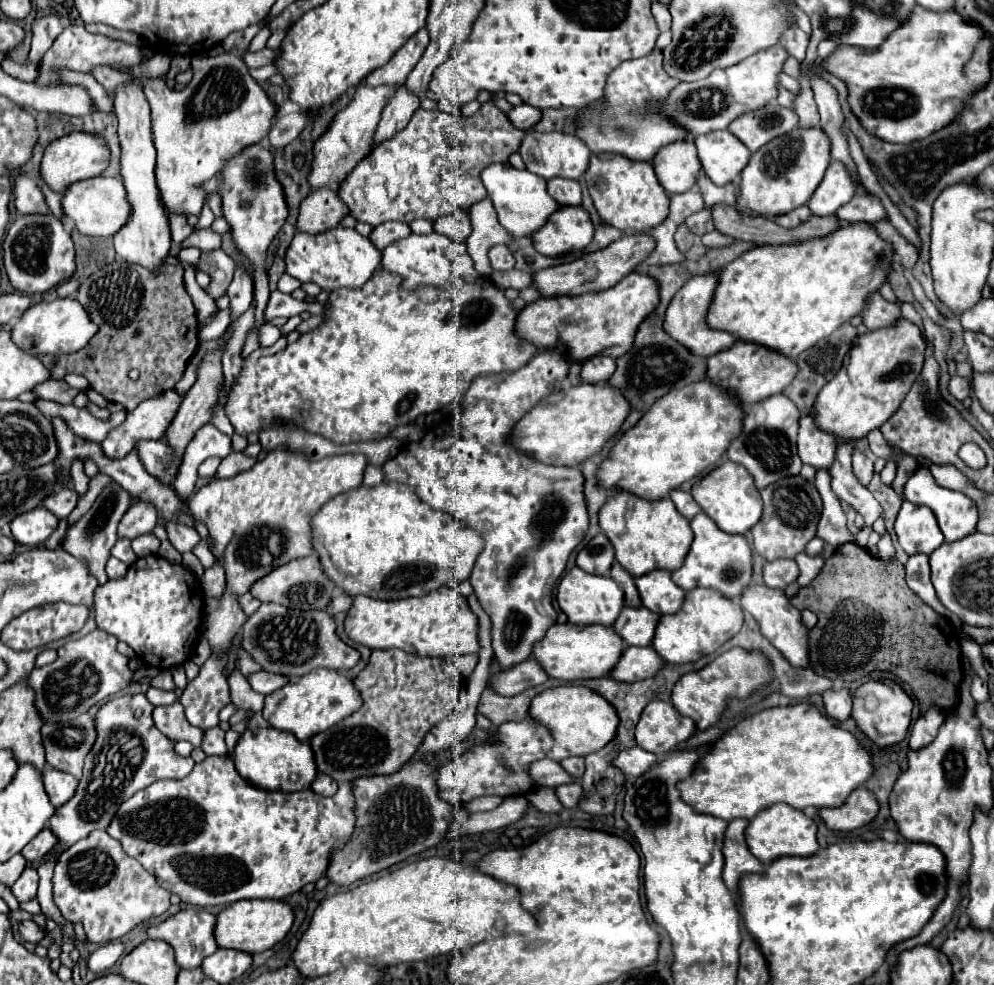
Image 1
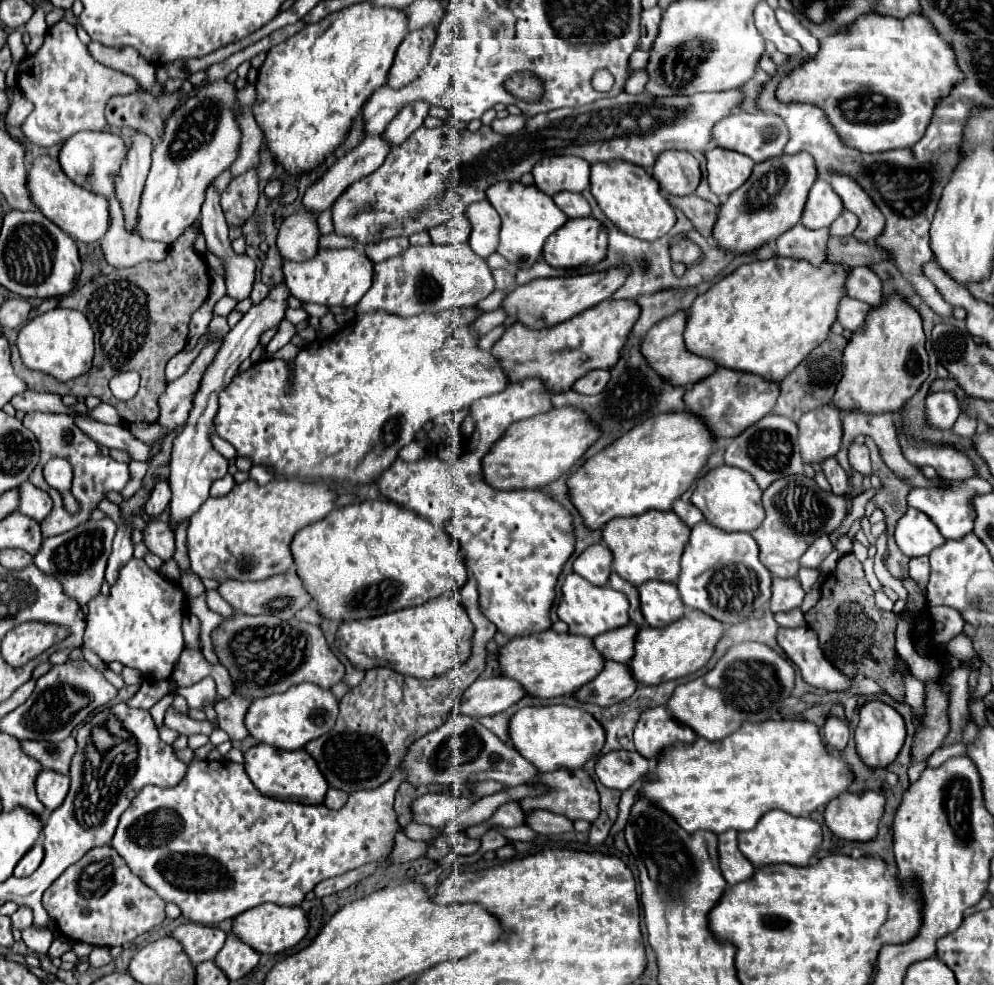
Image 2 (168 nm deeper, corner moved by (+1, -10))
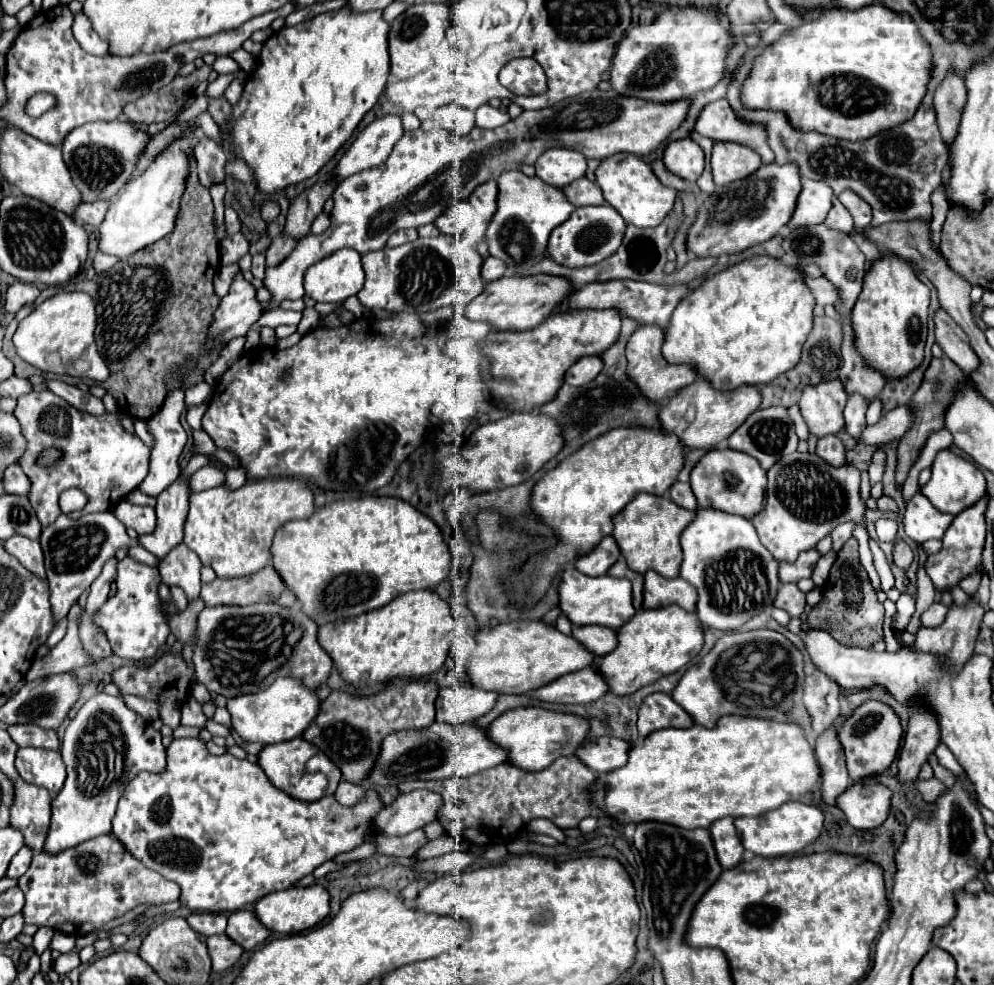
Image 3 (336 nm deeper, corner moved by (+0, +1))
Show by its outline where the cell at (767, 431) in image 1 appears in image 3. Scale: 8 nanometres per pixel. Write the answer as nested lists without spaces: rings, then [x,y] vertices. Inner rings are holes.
[[[767,407],[767,409],[759,409],[755,413],[751,413],[747,417],[747,421],[727,439],[727,445],[731,449],[743,451],[743,453],[755,457],[765,471],[769,467],[773,467],[773,463],[777,463],[783,455],[793,453],[797,449],[797,443],[799,443],[799,437],[795,433],[795,423],[791,421],[785,407]]]

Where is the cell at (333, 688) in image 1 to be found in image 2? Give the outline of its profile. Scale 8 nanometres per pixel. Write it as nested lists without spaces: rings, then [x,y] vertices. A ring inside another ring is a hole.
[[[298,684],[282,694],[254,700],[246,712],[244,724],[248,728],[248,734],[260,744],[270,744],[278,750],[298,750],[304,748],[306,742],[332,730],[336,716],[338,700],[330,690],[324,690],[316,684]]]

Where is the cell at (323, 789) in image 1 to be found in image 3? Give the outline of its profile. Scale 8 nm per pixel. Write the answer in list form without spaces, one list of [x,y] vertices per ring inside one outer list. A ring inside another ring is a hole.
[[[345,779],[339,783],[337,791],[335,791],[335,799],[341,803],[341,805],[355,805],[361,797],[363,797],[363,791],[367,791],[367,785],[365,787],[359,787],[359,785],[353,785],[353,783],[347,783]]]

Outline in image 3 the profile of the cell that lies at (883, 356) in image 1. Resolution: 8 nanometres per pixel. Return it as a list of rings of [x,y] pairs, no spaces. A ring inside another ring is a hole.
[[[885,255],[881,261],[877,261],[867,271],[863,291],[851,311],[855,349],[863,357],[863,363],[887,379],[903,379],[911,375],[923,363],[923,349],[927,339],[927,307],[929,307],[929,287],[917,279],[909,261],[895,255]]]

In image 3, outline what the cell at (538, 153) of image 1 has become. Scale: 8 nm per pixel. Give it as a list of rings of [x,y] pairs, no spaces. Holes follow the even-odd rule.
[[[565,147],[547,149],[535,163],[537,177],[547,185],[565,187],[567,183],[581,179],[587,171],[587,159],[583,153]]]

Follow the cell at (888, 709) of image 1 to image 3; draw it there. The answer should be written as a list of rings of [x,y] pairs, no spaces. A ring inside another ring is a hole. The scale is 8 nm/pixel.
[[[865,701],[861,707],[857,707],[855,713],[843,723],[843,729],[839,733],[841,745],[847,755],[847,769],[849,769],[851,779],[859,781],[859,779],[883,773],[897,757],[901,735],[903,735],[901,721],[887,703]]]

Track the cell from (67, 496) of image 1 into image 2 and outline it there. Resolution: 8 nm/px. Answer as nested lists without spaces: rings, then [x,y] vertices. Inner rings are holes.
[[[24,482],[22,486],[18,486],[20,490],[20,502],[18,502],[18,512],[32,516],[34,520],[42,522],[42,518],[46,518],[46,514],[52,510],[52,500],[44,490],[38,490],[34,484]]]

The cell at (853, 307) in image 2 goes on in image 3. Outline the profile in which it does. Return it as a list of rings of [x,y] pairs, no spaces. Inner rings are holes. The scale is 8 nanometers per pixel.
[[[807,277],[807,285],[811,287],[815,299],[819,305],[831,305],[831,307],[837,307],[839,305],[839,291],[837,287],[827,281],[825,277],[819,277],[819,279],[813,279],[813,277]]]

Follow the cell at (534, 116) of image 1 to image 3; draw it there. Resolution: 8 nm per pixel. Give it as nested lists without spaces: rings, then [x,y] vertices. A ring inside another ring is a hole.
[[[483,105],[483,107],[479,107],[477,111],[475,111],[475,125],[477,127],[483,127],[483,129],[495,129],[495,127],[499,127],[499,125],[503,125],[503,123],[507,123],[511,117],[509,117],[509,113],[505,113],[505,111],[499,111],[499,109],[495,109],[495,107],[491,107],[491,105]]]

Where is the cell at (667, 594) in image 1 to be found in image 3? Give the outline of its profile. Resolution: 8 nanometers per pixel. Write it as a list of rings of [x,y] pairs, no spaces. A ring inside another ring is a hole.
[[[655,571],[645,573],[645,591],[643,591],[643,607],[659,609],[665,605],[679,605],[685,611],[695,611],[697,591],[681,577],[667,579]]]

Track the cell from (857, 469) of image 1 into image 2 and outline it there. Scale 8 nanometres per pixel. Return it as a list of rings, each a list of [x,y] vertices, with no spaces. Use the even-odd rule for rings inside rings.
[[[852,442],[848,448],[848,460],[854,470],[858,470],[862,474],[870,474],[870,454],[864,444]]]

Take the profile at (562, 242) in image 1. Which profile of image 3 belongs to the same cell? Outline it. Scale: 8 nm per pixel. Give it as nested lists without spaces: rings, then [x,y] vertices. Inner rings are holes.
[[[611,205],[579,207],[571,213],[571,217],[565,223],[555,227],[555,231],[551,233],[549,245],[547,245],[547,253],[559,265],[567,265],[567,267],[595,265],[619,249],[623,231],[625,231],[625,221]]]

